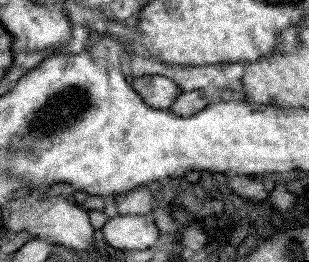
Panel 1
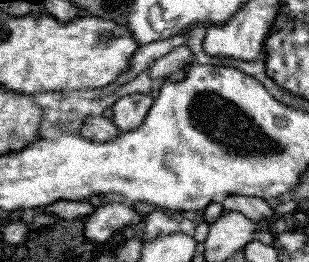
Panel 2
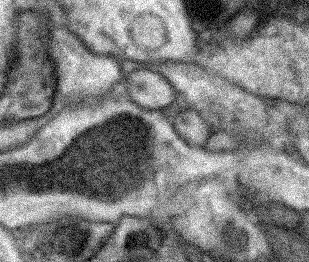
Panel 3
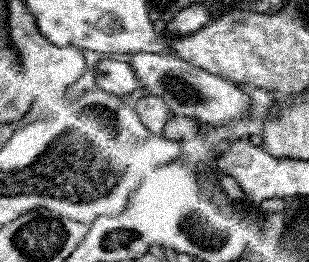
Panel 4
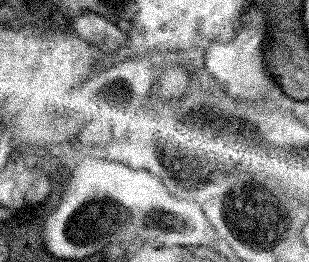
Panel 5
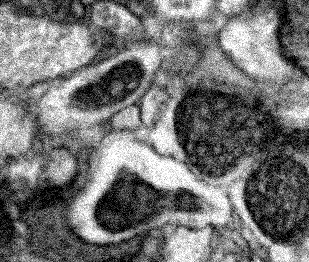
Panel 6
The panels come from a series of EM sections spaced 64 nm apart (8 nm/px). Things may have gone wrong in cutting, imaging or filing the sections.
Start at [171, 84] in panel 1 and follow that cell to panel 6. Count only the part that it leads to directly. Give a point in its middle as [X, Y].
[153, 104]

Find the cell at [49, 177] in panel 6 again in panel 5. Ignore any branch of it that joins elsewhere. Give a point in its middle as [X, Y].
[37, 194]

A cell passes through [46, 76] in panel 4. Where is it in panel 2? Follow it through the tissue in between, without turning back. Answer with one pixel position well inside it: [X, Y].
[242, 36]

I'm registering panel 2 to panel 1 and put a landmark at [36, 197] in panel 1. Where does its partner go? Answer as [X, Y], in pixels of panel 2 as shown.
[258, 204]

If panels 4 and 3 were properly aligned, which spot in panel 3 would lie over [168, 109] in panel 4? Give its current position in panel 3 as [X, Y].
[207, 127]

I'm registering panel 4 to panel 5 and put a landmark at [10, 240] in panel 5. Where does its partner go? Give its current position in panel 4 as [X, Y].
[264, 235]

